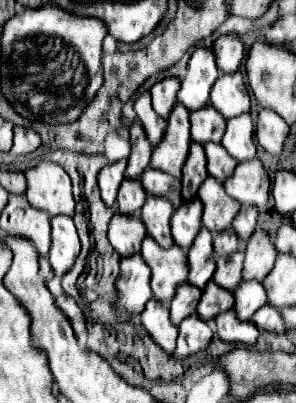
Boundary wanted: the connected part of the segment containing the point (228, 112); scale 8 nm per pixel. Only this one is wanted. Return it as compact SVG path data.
M240 71L220 75L212 87L210 105L220 111L224 119L232 119L236 115L248 113L250 109L250 95L246 89L244 75Z

